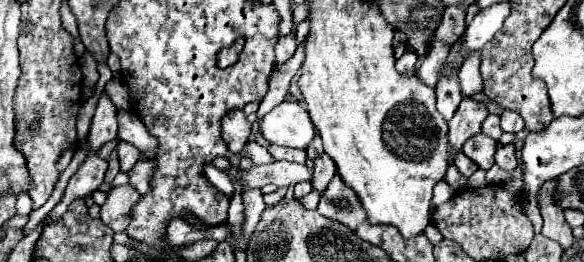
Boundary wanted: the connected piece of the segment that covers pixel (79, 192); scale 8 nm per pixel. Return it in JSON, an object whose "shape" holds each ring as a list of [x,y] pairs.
{"shape":[[[89,155],[89,157],[85,159],[85,163],[79,167],[79,171],[69,179],[67,189],[65,189],[61,201],[59,201],[59,203],[53,207],[53,211],[49,213],[47,223],[59,221],[75,199],[87,197],[87,195],[91,195],[93,191],[97,191],[97,189],[101,187],[101,183],[103,183],[105,171],[107,171],[107,161],[105,161],[105,159],[99,159],[99,157],[95,157],[95,155]]]}

